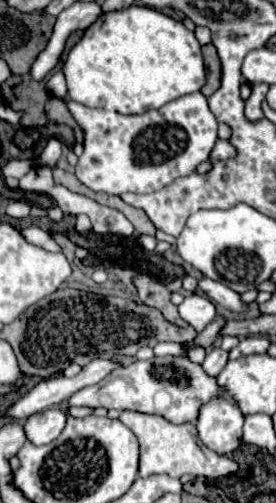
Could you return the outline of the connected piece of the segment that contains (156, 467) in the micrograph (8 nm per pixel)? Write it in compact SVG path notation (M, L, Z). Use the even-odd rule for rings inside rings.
M121 411L119 421L127 425L139 441L139 477L149 477L157 473L167 473L169 477L181 477L189 473L193 477L215 479L215 477L235 473L239 469L239 465L233 459L219 455L207 449L205 445L201 449L201 441L193 423L173 425L159 415L145 415L137 411Z

